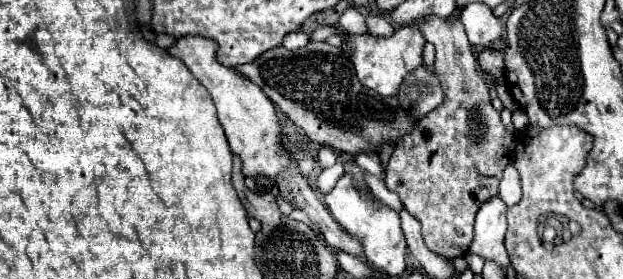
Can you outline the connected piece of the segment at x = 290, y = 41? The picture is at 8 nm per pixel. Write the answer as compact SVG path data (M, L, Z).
M294 31L292 35L286 35L284 37L284 47L288 47L288 49L300 49L300 47L306 47L310 43L310 37L304 33L304 31Z

